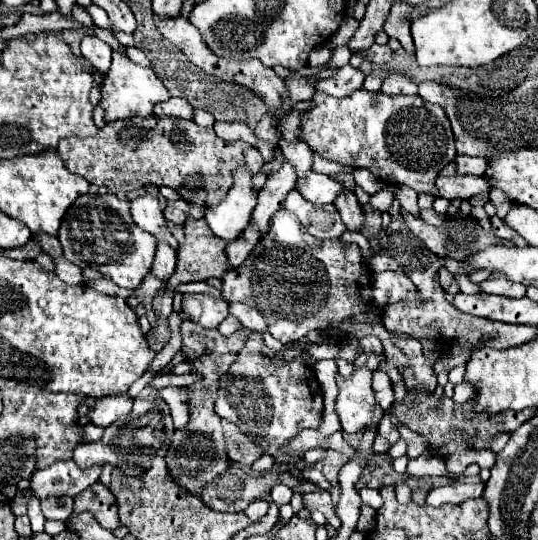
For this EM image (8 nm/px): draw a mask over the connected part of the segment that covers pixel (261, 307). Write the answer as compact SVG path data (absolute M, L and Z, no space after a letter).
M279 210L271 220L269 234L259 240L243 266L229 270L223 276L221 294L227 302L245 302L257 308L265 316L271 336L279 342L295 342L313 328L323 332L337 332L339 324L355 314L379 312L379 308L371 300L371 272L367 266L363 266L359 246L343 244L339 238L319 240L311 236L297 220L297 216L293 216L289 210Z

